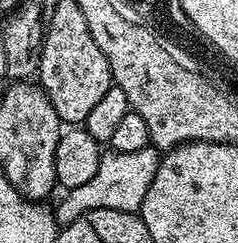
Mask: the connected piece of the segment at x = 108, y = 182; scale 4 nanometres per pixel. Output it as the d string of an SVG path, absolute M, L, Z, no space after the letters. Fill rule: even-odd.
M150 146L141 151L107 152L103 154L97 173L81 187L67 190L62 201L54 207L57 226L70 225L90 210L112 209L137 212L144 201L156 168L161 161L161 152Z

